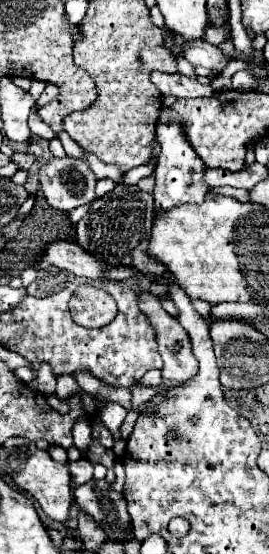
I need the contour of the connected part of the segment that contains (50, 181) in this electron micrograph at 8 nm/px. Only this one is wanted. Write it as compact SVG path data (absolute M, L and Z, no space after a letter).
M62 157L48 159L38 171L42 193L52 209L72 211L96 199L96 177L82 159Z

